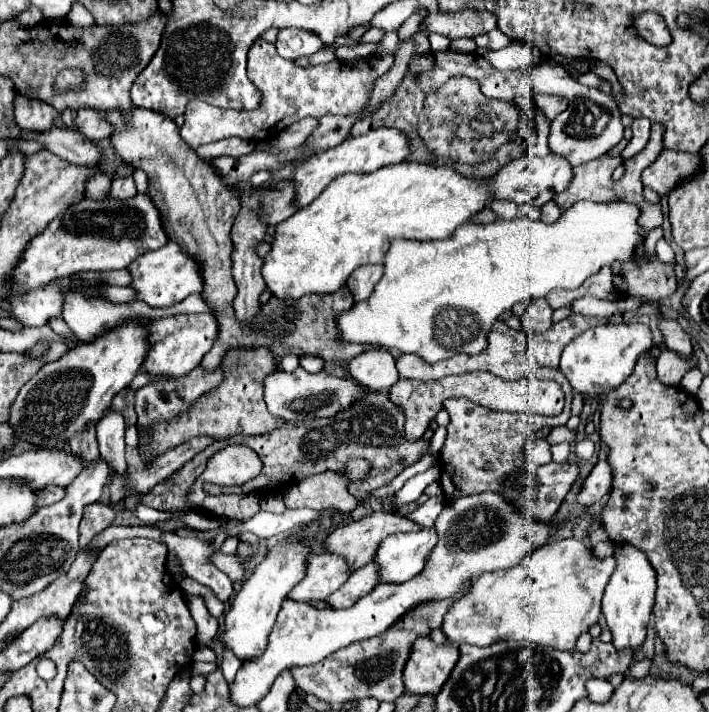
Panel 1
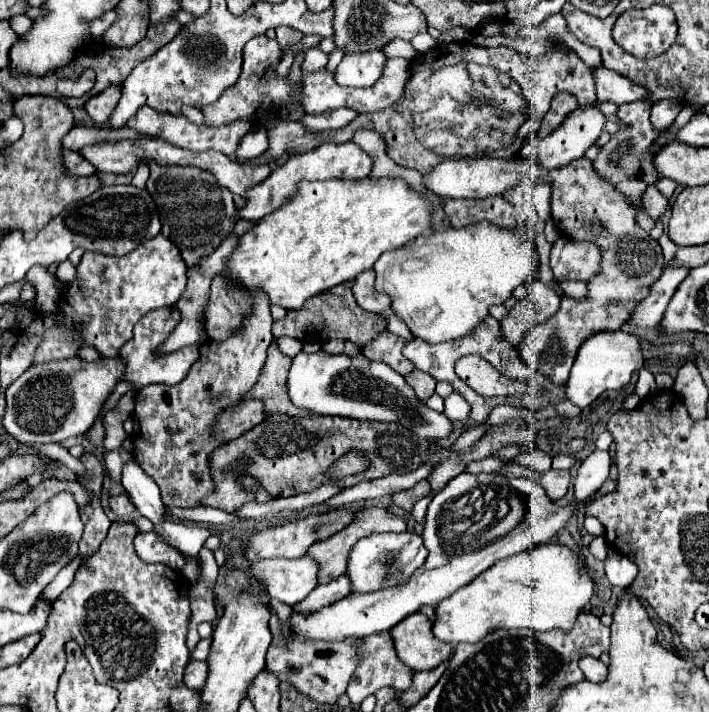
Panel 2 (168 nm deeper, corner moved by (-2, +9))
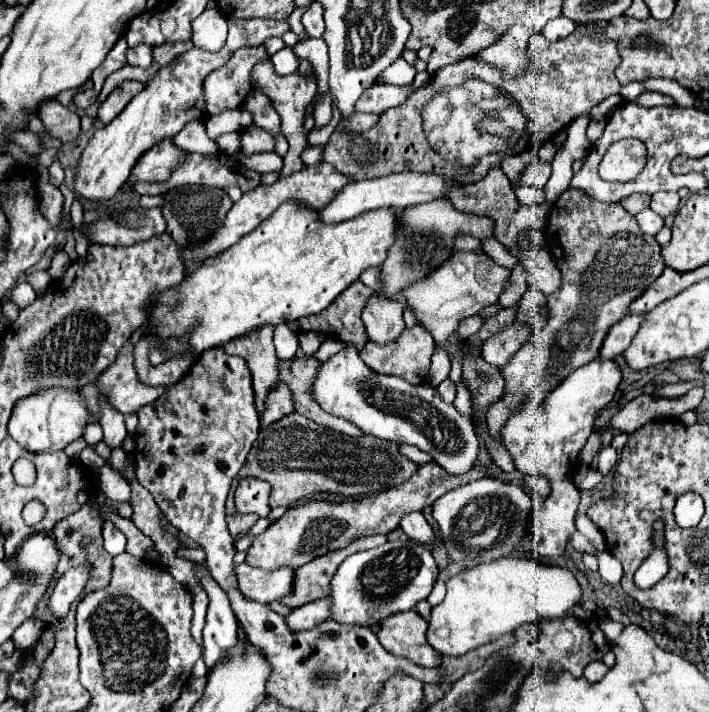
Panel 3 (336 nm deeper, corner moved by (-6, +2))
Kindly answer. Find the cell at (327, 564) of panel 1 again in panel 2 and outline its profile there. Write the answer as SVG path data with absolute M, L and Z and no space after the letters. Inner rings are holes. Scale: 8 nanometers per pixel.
M309 556L305 558L297 558L297 560L283 560L283 558L265 558L265 560L257 560L249 566L251 576L263 586L263 590L267 592L269 598L279 598L281 602L293 606L297 602L301 602L315 586L317 586L317 562L311 560Z

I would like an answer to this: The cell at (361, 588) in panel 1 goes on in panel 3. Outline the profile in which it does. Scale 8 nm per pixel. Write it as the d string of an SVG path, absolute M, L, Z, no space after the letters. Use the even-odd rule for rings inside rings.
M329 597L311 601L307 605L293 609L287 615L287 625L295 631L303 631L303 629L313 629L327 619L331 619L331 599Z

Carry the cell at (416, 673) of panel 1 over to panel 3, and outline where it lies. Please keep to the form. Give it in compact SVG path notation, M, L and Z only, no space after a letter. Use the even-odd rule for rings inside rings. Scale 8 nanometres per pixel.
M405 611L381 621L377 637L389 653L405 657L421 667L437 667L441 665L441 655L431 649L425 633L427 621L415 611Z

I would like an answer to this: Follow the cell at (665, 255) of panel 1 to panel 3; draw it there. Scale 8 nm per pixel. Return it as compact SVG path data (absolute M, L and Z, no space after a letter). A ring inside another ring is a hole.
M651 209L641 211L635 219L637 219L639 227L645 229L645 233L649 233L649 235L657 235L657 233L663 229L663 225L665 225L663 219L661 219L657 213L653 213Z

